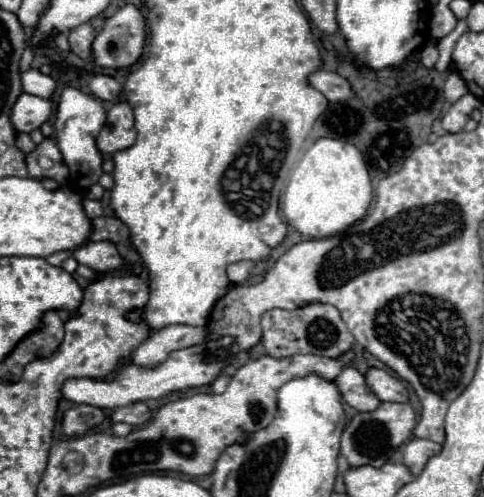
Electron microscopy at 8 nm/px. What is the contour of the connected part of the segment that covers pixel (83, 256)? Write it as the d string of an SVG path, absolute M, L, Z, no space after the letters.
M89 241L87 245L75 249L73 257L77 259L77 263L87 265L89 269L97 271L97 273L105 273L105 271L113 271L125 265L123 257L119 255L119 251L115 249L113 243L107 241Z

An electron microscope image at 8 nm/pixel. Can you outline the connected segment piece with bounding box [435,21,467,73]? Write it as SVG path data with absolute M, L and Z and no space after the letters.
M457 21L457 27L455 27L449 35L445 35L443 39L439 39L439 41L437 41L439 61L437 61L435 69L437 69L439 73L447 71L447 67L449 67L449 63L451 63L451 53L453 53L453 47L455 47L457 39L459 39L465 31L467 31L467 21Z

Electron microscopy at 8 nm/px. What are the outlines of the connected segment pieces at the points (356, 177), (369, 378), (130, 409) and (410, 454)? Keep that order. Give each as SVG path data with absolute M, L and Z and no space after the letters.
M323 137L317 139L295 167L283 201L283 215L301 235L323 239L341 233L363 219L373 197L369 171L359 149L347 141Z
M371 367L365 373L365 381L369 385L369 389L373 391L375 397L379 397L379 401L397 401L397 403L405 403L409 399L407 389L403 387L403 383L391 375L385 369L375 369Z
M131 403L131 405L115 409L109 419L111 419L111 423L145 425L151 419L151 409L145 403Z
M411 439L407 445L405 445L405 453L403 453L403 457L405 457L405 465L409 467L409 471L417 477L421 471L423 471L423 467L425 467L425 463L429 461L429 457L433 457L433 455L437 455L441 451L441 445L439 443L435 443L435 441L429 441L429 439Z

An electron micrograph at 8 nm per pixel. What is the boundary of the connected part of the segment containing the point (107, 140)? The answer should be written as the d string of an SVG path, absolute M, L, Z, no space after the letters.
M121 101L109 109L107 121L97 135L97 147L101 153L111 155L115 151L131 147L131 143L135 143L135 135L137 131L133 125L133 109L129 103Z

